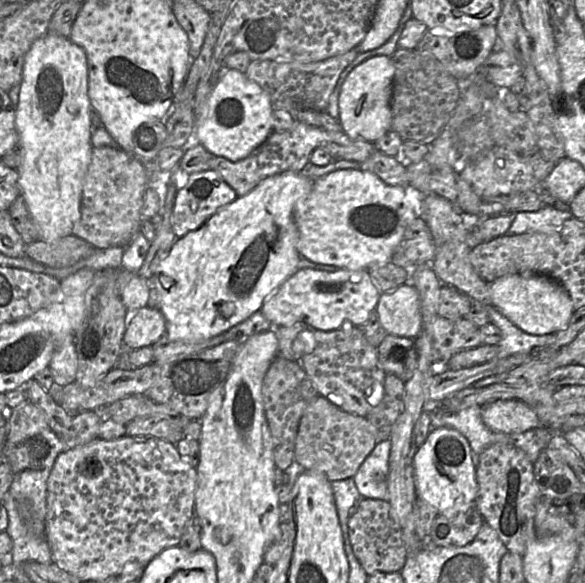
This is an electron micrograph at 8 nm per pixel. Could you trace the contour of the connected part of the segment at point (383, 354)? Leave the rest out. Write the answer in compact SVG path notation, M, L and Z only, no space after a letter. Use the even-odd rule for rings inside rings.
M387 334L377 347L378 359L386 374L393 374L407 382L417 365L413 339Z

